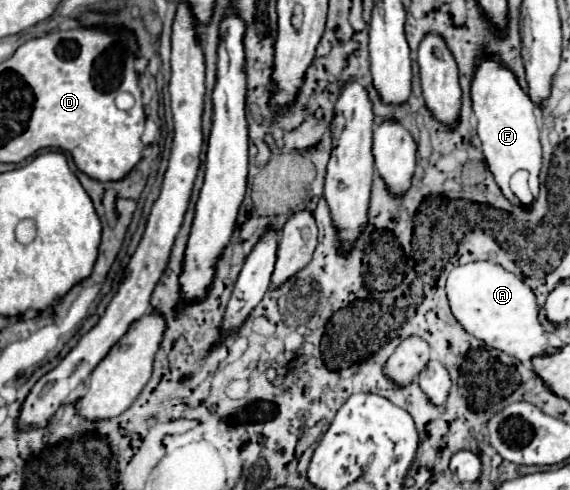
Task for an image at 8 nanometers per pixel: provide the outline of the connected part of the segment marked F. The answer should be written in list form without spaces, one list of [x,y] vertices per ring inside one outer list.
[[[480,55],[472,75],[472,109],[478,119],[478,137],[482,141],[484,159],[500,185],[502,193],[512,201],[518,203],[510,189],[510,177],[526,169],[530,173],[530,189],[534,197],[538,195],[538,173],[542,167],[542,149],[538,139],[538,123],[536,123],[536,105],[530,95],[520,87],[516,75],[502,63],[490,61],[488,55]]]

